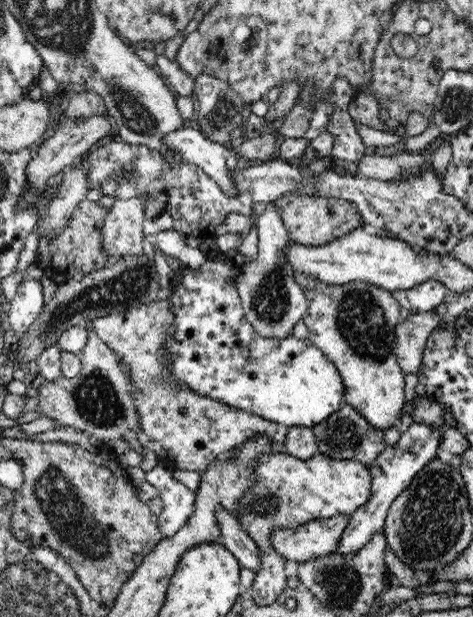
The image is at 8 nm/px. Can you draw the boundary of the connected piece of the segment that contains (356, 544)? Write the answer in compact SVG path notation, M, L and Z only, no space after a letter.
M414 423L401 435L399 442L393 446L389 445L378 455L378 459L369 466L372 483L370 489L370 499L366 501L364 507L354 511L349 517L345 530L339 535L335 551L330 554L348 557L358 553L362 547L366 547L372 537L384 528L388 510L393 504L394 498L410 485L414 476L426 466L433 457L437 455L439 446L439 433L430 429L422 423Z

